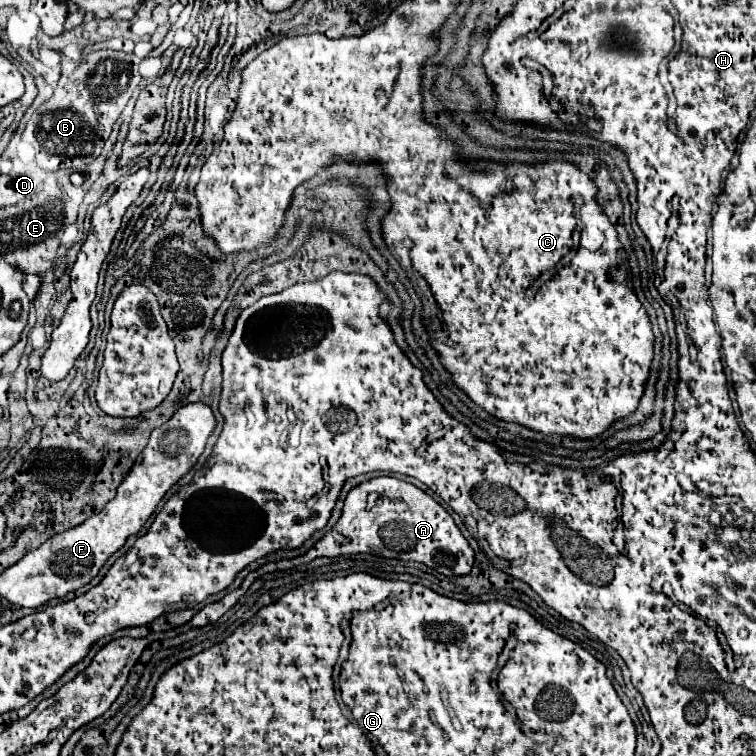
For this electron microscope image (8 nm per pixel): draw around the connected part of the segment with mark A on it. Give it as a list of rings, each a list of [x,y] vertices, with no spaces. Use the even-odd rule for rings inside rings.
[[[381,476],[353,488],[345,498],[341,520],[331,532],[315,544],[305,556],[309,562],[319,556],[351,556],[351,554],[381,554],[385,558],[413,560],[429,566],[443,576],[467,576],[475,562],[475,552],[453,522],[451,514],[437,504],[425,490],[411,482]],[[369,492],[379,494],[373,508],[369,508]]]

